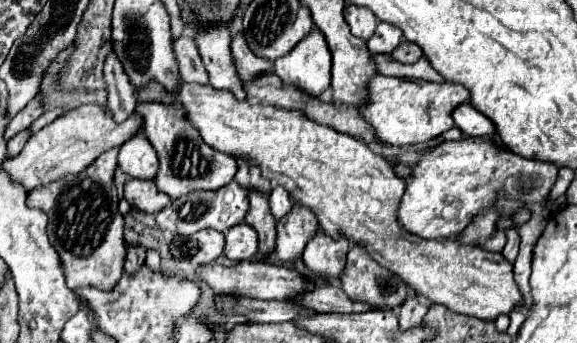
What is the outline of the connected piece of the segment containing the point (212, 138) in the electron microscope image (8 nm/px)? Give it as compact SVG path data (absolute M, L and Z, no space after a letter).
M150 80L146 86L136 90L138 104L158 102L158 104L178 104L182 106L186 120L200 132L202 140L218 152L242 158L250 166L258 166L262 176L272 182L272 186L284 186L294 204L310 208L318 222L320 230L334 238L346 238L350 246L362 246L380 266L386 266L390 272L398 274L408 286L418 294L430 298L430 302L444 304L454 312L474 316L480 320L496 320L498 314L510 314L510 310L522 302L520 290L512 278L512 264L504 260L502 254L488 252L482 246L460 246L456 240L424 240L408 234L396 222L396 210L404 194L404 182L394 174L394 168L382 156L370 152L370 148L342 132L336 132L330 126L308 120L296 110L282 110L266 104L252 104L248 100L238 102L228 90L216 90L210 84L184 84L178 82L176 90L166 90L160 82Z

